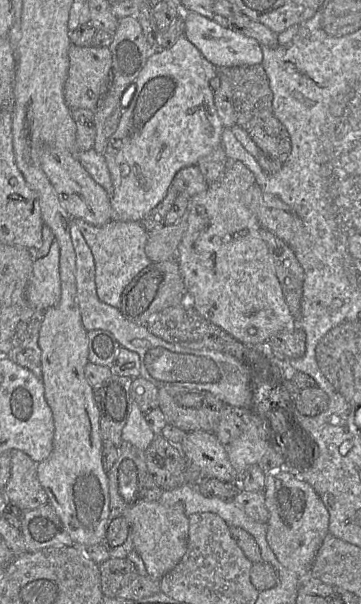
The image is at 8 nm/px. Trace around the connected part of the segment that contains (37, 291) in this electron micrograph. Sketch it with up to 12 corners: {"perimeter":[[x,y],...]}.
{"perimeter":[[60,246],[35,259],[27,301],[46,311],[61,296]]}

